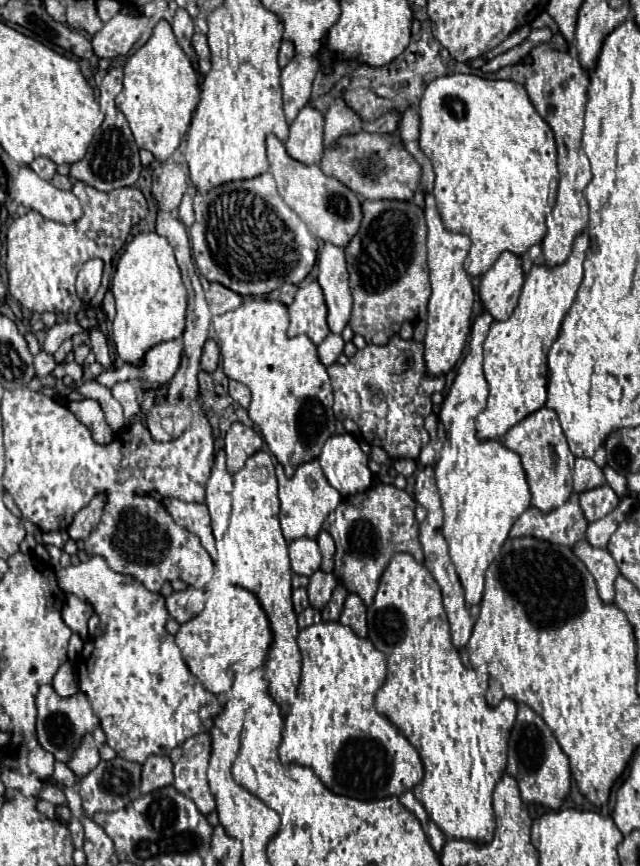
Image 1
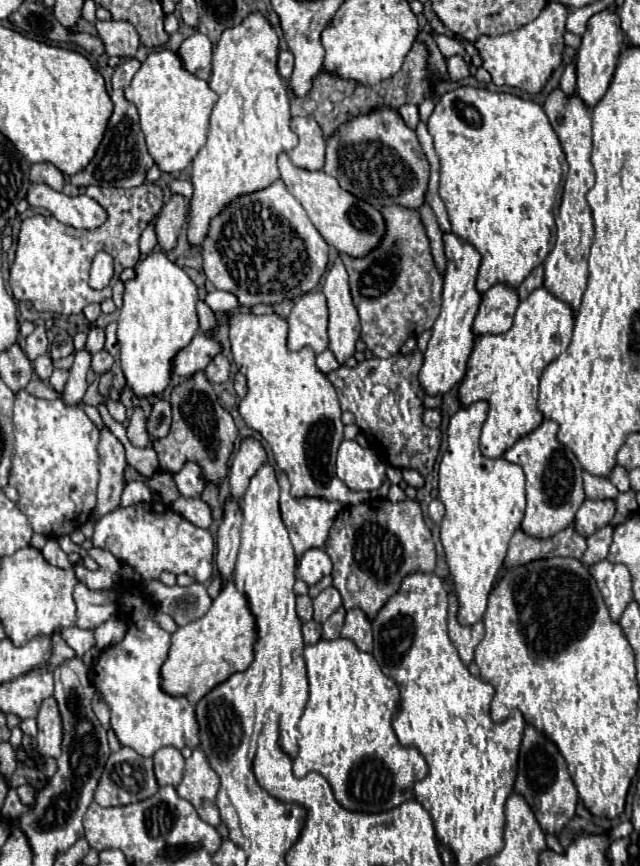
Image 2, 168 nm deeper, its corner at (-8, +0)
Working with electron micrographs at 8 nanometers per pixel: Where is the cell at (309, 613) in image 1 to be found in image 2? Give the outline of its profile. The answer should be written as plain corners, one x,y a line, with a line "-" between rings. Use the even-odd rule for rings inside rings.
315,619
307,621
302,625
302,633
305,645
315,644
321,639
321,623

